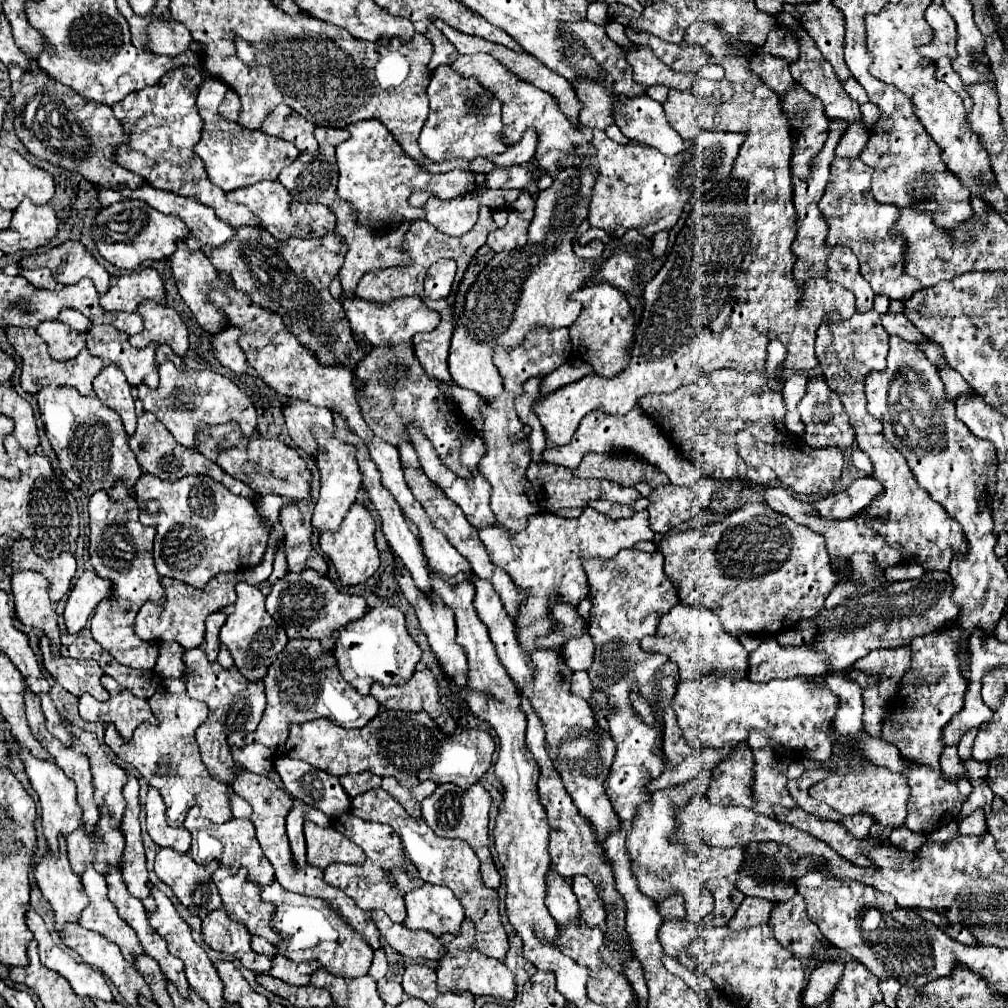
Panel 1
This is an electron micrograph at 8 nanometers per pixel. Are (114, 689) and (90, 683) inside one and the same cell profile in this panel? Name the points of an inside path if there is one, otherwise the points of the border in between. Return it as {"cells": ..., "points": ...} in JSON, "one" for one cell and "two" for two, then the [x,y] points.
{"cells":"two","points":[[79,698],[89,693],[98,701],[107,701],[109,699],[108,690],[104,689],[101,684],[101,678],[105,674]]}

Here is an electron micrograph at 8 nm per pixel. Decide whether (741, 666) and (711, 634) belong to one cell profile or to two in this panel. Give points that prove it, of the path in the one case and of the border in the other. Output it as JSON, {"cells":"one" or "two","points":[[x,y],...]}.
{"cells":"one","points":[[731,662]]}

